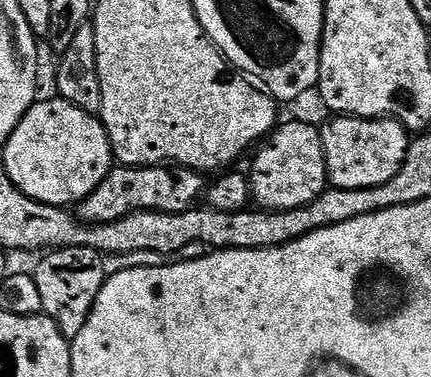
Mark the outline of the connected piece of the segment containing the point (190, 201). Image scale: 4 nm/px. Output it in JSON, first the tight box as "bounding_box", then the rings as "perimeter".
{"bounding_box":[77,165,208,225],"perimeter":[[[119,165],[87,198],[78,202],[77,216],[86,225],[104,225],[141,211],[184,213],[200,204],[208,184],[208,178],[199,170],[184,165]]]}

